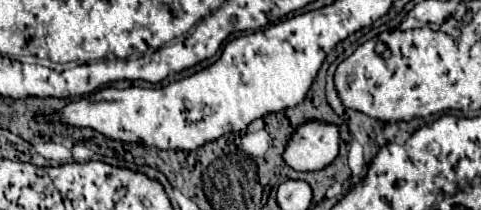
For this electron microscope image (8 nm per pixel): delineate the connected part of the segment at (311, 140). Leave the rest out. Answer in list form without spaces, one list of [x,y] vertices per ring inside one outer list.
[[[307,123],[291,135],[283,161],[295,171],[319,171],[339,155],[339,127],[329,123]]]

